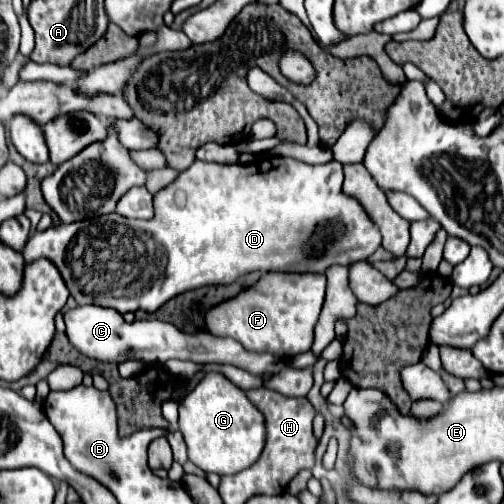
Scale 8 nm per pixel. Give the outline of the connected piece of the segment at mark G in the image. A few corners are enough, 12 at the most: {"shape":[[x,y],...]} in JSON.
{"shape":[[208,372],[178,408],[188,458],[236,474],[265,446],[244,390]]}

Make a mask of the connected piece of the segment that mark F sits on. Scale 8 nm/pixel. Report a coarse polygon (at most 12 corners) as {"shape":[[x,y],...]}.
{"shape":[[268,272],[204,318],[292,360],[312,346],[324,274]]}

